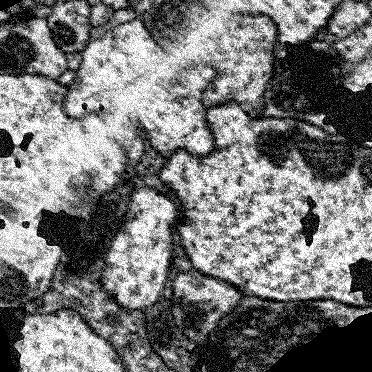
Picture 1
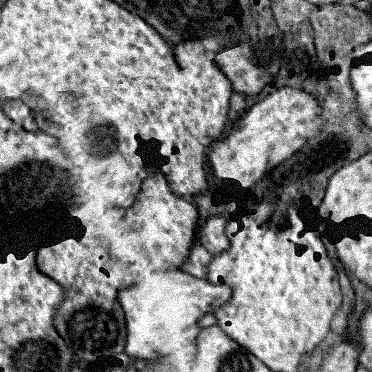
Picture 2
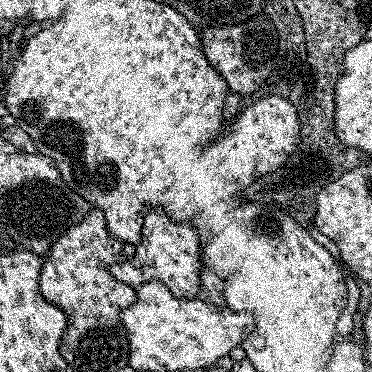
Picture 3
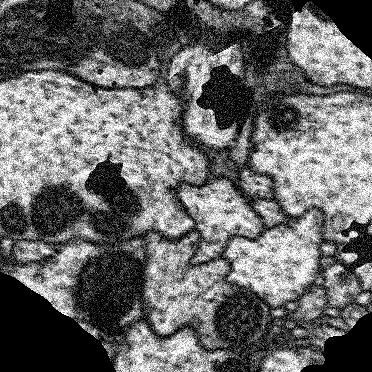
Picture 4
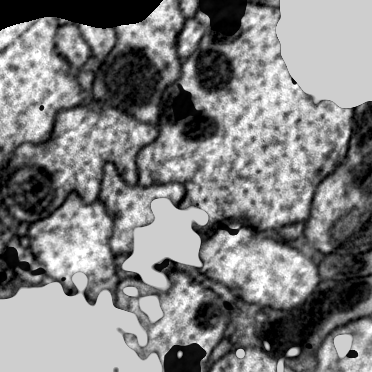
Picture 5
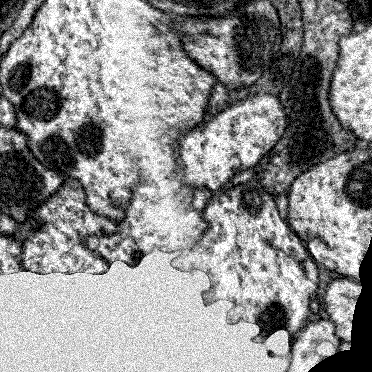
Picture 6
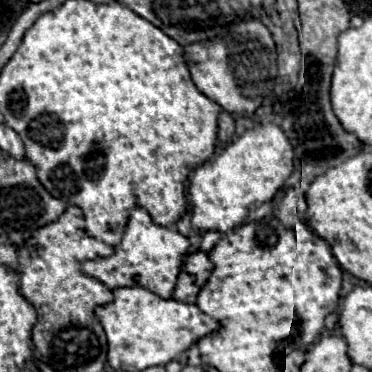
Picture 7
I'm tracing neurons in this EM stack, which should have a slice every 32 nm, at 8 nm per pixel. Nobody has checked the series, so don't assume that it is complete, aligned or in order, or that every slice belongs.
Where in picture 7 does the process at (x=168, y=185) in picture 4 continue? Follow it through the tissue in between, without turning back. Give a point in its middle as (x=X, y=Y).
(x=110, y=118)

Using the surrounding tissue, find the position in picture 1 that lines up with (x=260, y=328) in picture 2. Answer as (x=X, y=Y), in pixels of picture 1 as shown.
(x=20, y=101)

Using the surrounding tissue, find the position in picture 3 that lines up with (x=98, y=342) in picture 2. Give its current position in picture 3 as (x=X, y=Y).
(x=103, y=362)

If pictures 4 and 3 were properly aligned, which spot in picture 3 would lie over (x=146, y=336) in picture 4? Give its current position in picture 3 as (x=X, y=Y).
(x=30, y=275)

